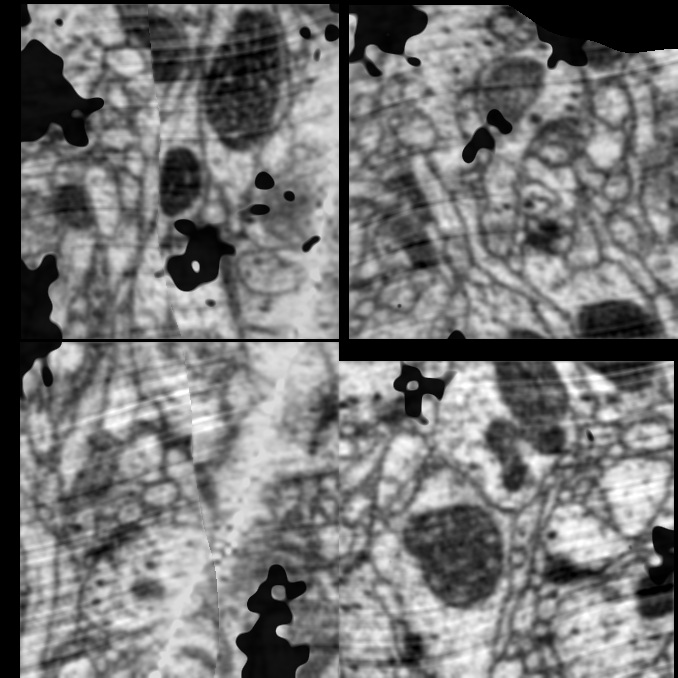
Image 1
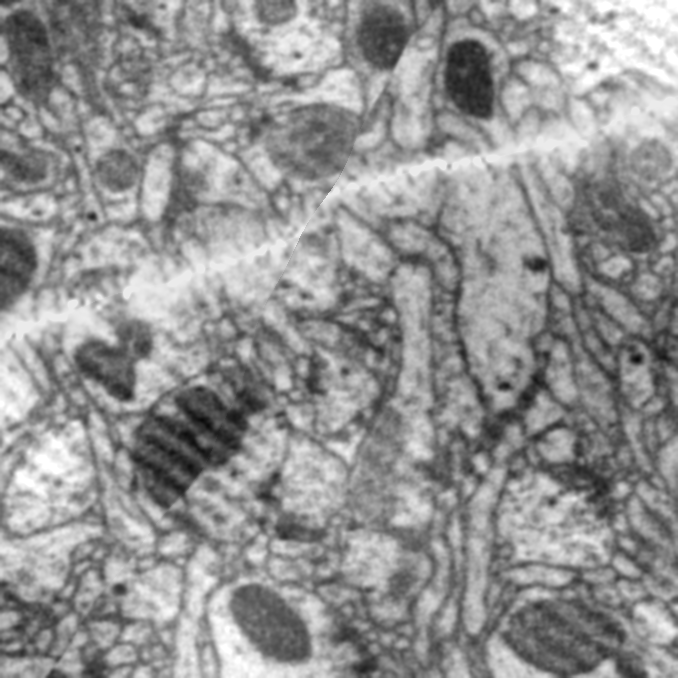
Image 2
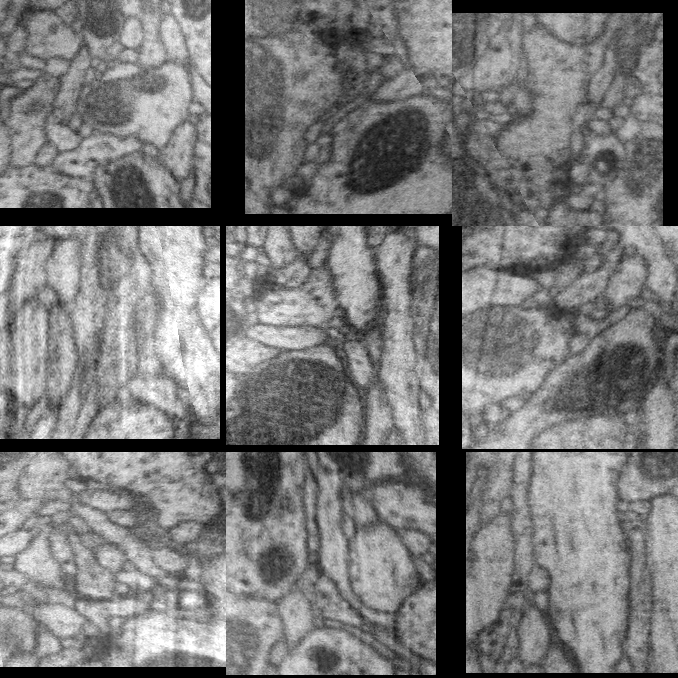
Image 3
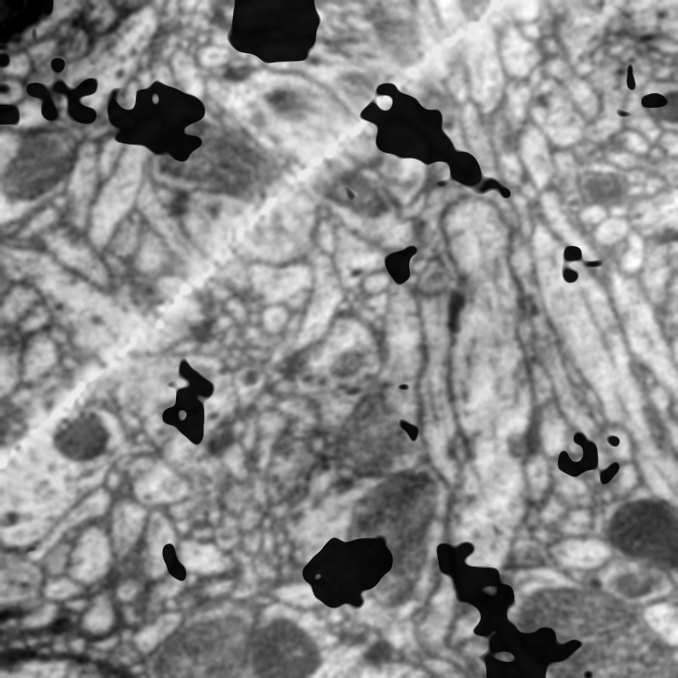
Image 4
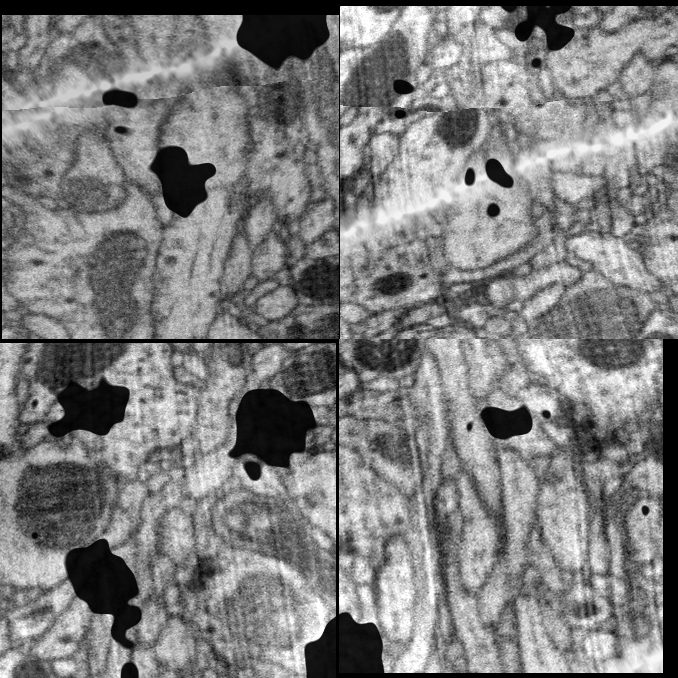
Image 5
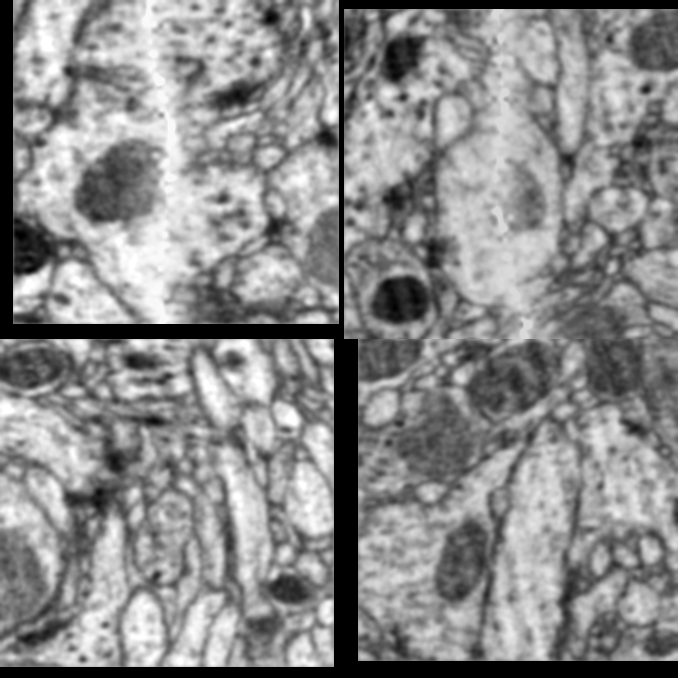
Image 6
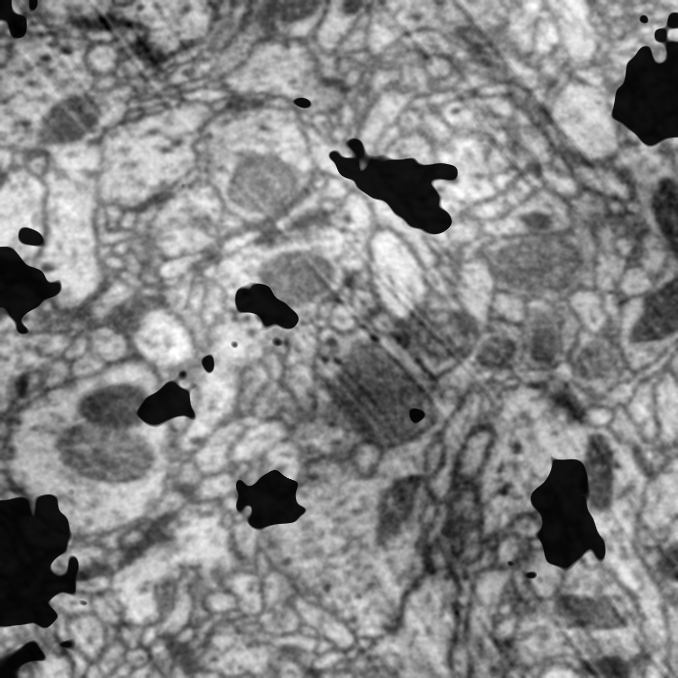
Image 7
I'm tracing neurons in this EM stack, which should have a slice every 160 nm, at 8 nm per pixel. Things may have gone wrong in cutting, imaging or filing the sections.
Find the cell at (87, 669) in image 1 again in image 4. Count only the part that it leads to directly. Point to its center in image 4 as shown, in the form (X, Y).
(676, 629)

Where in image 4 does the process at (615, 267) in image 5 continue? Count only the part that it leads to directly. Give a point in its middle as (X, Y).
(207, 560)

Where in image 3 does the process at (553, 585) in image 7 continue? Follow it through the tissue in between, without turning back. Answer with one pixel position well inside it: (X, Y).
(297, 338)

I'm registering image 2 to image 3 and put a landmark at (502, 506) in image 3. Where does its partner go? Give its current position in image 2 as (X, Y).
(569, 273)

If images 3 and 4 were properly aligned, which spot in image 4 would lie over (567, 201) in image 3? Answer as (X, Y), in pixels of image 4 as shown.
(295, 394)

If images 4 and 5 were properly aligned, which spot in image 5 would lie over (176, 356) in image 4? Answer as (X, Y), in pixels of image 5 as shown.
(516, 61)

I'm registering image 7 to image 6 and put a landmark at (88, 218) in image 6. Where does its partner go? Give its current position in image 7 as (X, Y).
(40, 145)

